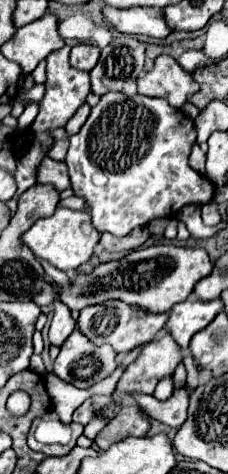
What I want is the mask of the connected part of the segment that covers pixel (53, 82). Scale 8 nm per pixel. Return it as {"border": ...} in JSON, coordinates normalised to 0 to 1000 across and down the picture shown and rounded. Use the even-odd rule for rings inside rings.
{"border":[[[289,95],[289,99],[254,103],[254,108],[219,112],[211,124],[202,124],[202,133],[211,133],[211,137],[202,137],[202,158],[211,158],[211,167],[202,167],[202,175],[193,175],[193,179],[202,179],[202,192],[193,192],[184,213],[167,217],[167,230],[175,230],[175,234],[167,234],[167,247],[158,247],[158,255],[140,259],[140,268],[132,268],[149,293],[184,297],[184,302],[202,306],[202,314],[219,314],[219,306],[228,306],[228,293],[219,293],[211,276],[237,272],[237,268],[281,268],[289,255],[316,247],[316,238],[333,238],[333,230],[368,217],[377,200],[395,196],[395,162],[386,162],[386,154],[316,146],[298,120],[307,120],[307,99]]]}

